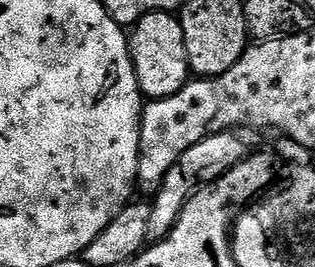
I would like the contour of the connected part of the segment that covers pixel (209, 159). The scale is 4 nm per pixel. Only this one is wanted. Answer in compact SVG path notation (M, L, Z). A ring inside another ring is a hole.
M236 130L208 135L206 139L199 141L199 145L191 145L191 149L187 149L187 153L183 153L183 157L179 157L179 161L173 166L171 173L167 173L164 183L156 192L157 200L152 200L150 240L166 239L171 233L171 229L179 221L179 217L194 191L223 177L235 165L239 165L245 160L247 148L245 148L244 141L237 135L240 134Z

